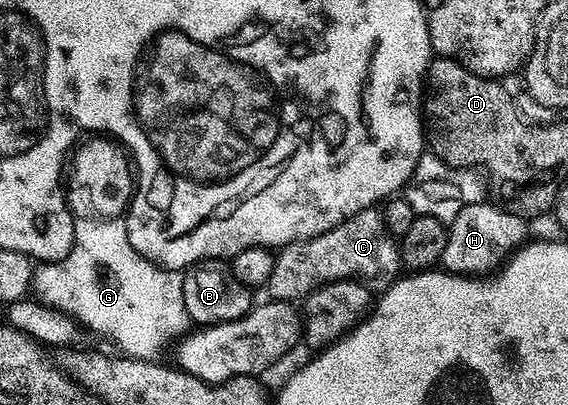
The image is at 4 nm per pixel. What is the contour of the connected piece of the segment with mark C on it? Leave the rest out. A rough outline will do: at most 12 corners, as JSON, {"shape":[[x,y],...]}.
{"shape":[[373,207],[276,253],[273,301],[330,281],[383,291],[400,247]]}

